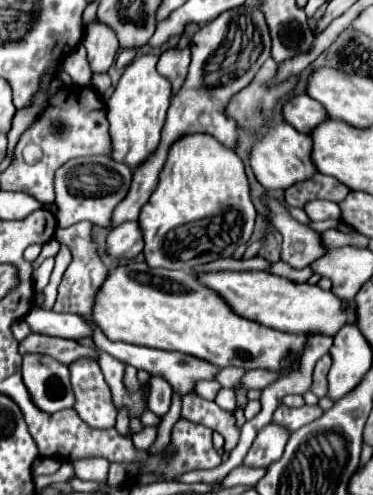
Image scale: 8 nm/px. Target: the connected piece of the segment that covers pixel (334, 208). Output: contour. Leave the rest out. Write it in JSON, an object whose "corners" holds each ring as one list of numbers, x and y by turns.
{"corners":[[316,199,316,201,308,201,304,205,306,215,312,221,324,221,324,219,340,219,340,209,338,203,334,201,324,201,324,199]]}

